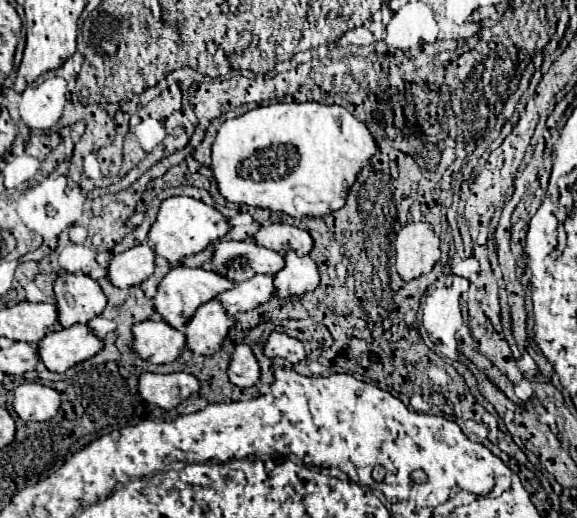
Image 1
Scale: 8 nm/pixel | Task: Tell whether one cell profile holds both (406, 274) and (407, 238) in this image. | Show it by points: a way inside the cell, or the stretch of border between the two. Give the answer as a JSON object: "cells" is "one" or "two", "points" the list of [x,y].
{"cells":"one","points":[[409,256]]}

